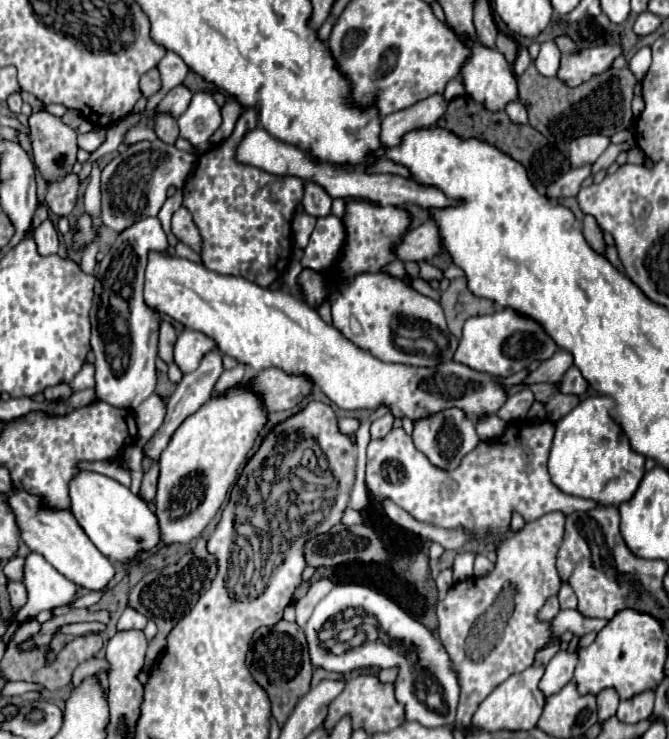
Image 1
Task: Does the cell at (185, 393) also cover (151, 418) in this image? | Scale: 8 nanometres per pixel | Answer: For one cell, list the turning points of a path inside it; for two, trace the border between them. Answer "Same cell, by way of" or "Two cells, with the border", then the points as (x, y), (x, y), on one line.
Two cells, with the border (143, 448), (143, 446), (154, 436), (154, 433), (156, 433), (156, 431), (160, 429), (161, 424), (164, 422), (165, 402)

